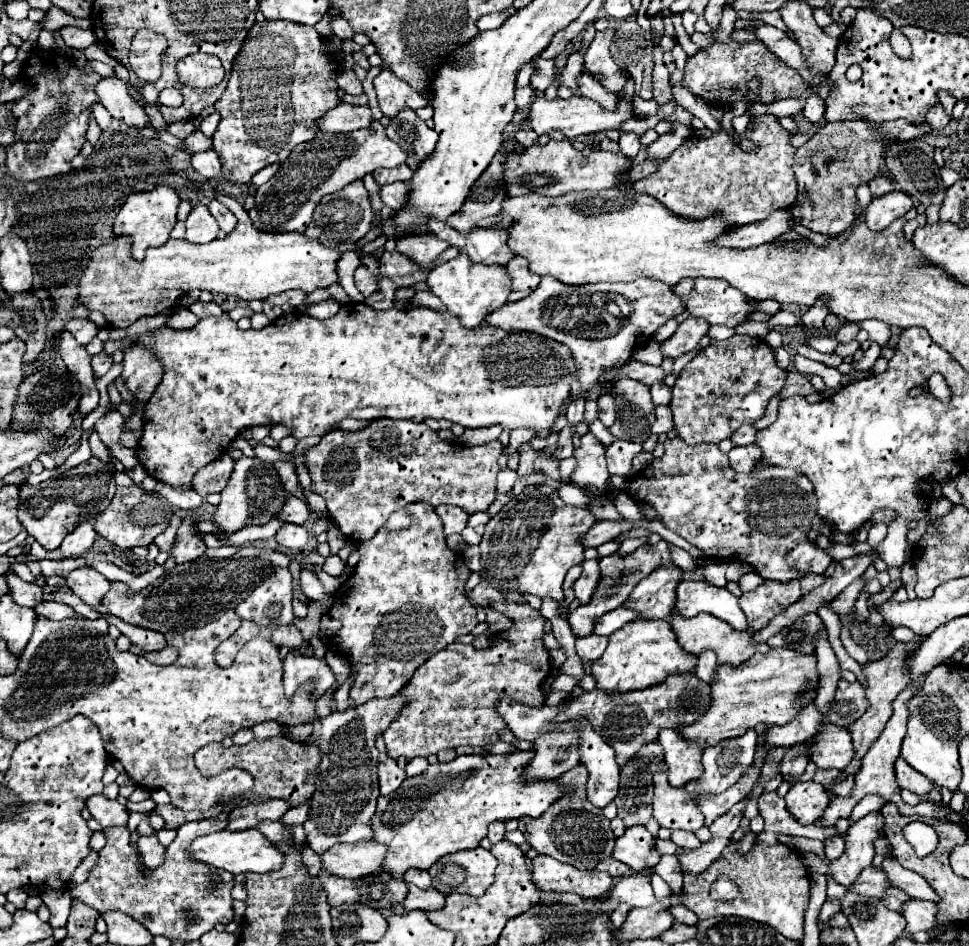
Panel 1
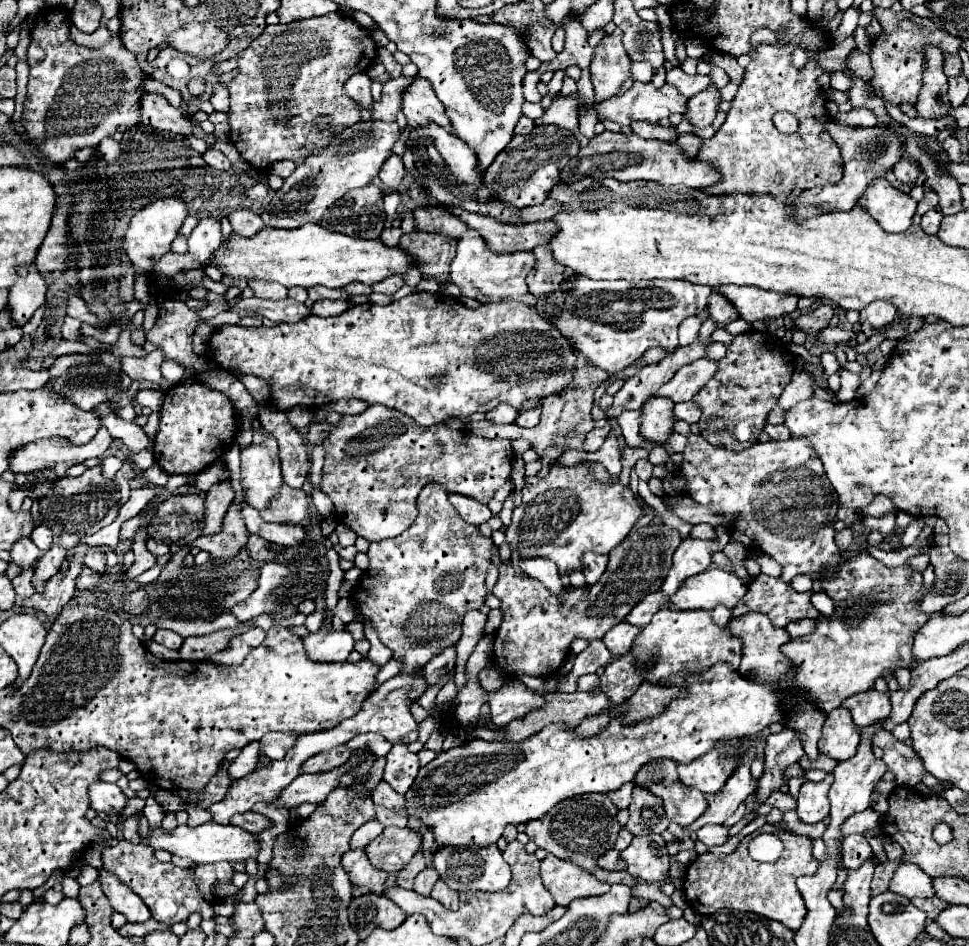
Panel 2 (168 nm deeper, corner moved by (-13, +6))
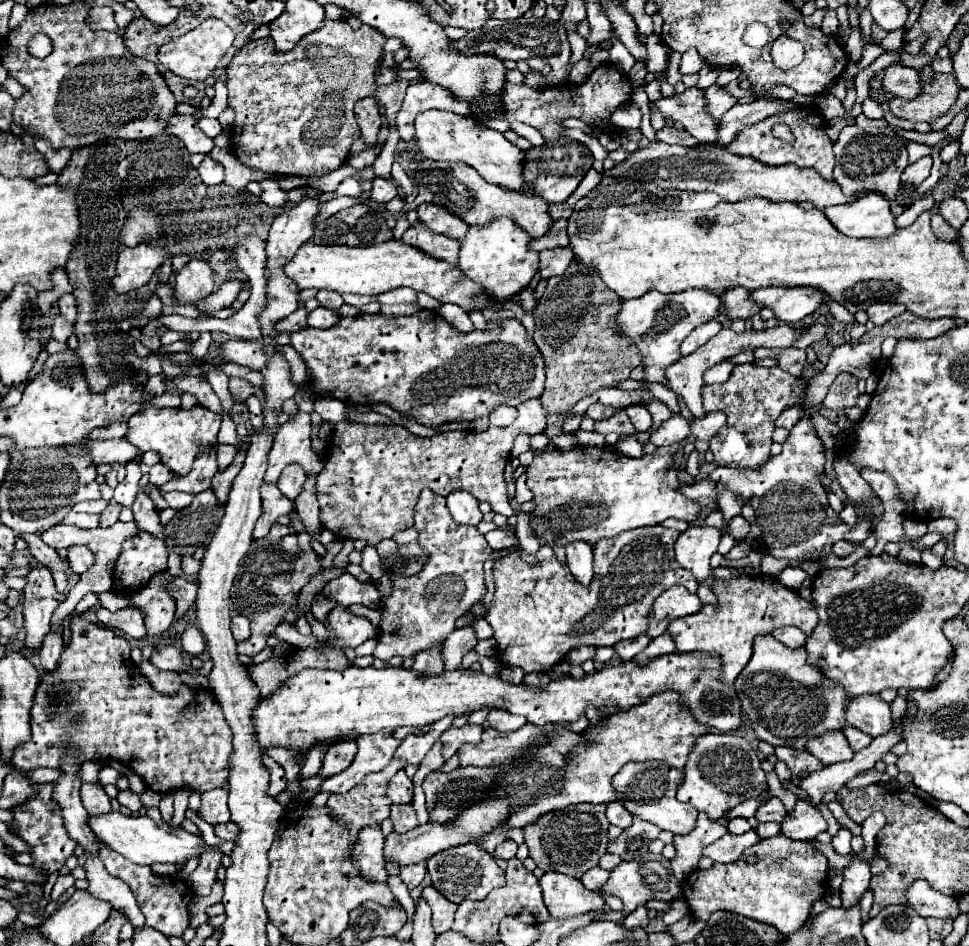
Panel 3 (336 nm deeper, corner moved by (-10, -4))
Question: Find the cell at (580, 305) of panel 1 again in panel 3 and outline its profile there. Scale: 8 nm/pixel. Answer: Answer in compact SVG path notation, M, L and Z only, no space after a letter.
M686 289L682 293L658 293L650 291L642 297L622 301L622 309L616 317L622 335L630 337L638 349L642 351L644 371L648 383L662 383L666 385L666 369L676 363L680 353L680 343L702 323L716 319L722 313L722 301L718 295L704 291L704 289Z

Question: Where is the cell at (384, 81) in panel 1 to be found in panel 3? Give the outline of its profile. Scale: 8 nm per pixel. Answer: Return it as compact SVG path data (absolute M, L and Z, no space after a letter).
M426 111L416 119L416 141L414 145L426 159L432 161L454 161L474 167L488 183L500 185L502 189L536 195L532 185L524 181L524 161L526 151L512 145L504 139L500 131L492 131L484 125L478 125L472 117L462 117L446 111Z

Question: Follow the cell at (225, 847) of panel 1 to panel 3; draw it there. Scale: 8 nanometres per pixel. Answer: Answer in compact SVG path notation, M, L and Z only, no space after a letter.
M110 811L106 815L88 815L86 823L94 831L94 835L110 847L112 851L124 855L126 859L138 863L138 865L154 865L154 863L182 863L192 857L200 857L206 849L202 839L198 835L192 835L184 831L182 827L170 827L166 823L154 823L146 815L122 815L120 811Z

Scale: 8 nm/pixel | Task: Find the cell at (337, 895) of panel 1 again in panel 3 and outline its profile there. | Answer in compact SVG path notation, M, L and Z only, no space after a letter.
M380 825L364 827L358 831L358 839L354 845L354 857L360 865L362 877L370 881L386 881L386 861L384 861L384 835Z

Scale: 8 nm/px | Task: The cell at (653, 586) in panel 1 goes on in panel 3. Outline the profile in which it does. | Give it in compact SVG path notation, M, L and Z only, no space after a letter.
M690 525L676 541L678 563L706 581L710 575L710 557L718 551L722 533L710 525Z

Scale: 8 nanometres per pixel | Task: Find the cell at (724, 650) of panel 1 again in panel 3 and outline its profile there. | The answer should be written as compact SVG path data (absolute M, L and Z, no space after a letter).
M770 635L756 637L754 655L734 685L752 731L760 741L770 745L804 749L810 737L818 737L824 731L842 729L846 725L844 713L850 703L848 693L836 681L826 679L816 665L808 663L804 647L792 651Z

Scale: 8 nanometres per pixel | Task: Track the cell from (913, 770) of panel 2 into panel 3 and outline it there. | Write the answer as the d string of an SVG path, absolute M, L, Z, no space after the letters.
M846 725L846 727L842 729L842 733L846 735L846 739L848 739L848 743L850 743L850 747L852 747L854 751L864 749L864 747L870 745L870 741L872 741L870 735L866 735L866 733L862 733L860 729L854 729L854 727L850 727L850 725Z

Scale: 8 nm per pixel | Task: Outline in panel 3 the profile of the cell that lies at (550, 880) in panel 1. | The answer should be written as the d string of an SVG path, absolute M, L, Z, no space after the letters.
M544 873L540 879L544 903L552 917L574 917L588 911L600 911L604 899L596 891L586 891L584 885L560 873Z

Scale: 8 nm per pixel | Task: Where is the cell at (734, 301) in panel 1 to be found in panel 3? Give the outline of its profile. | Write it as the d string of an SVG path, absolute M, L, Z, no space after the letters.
M766 287L766 289L756 289L752 295L754 295L754 301L772 309L776 319L786 323L802 321L806 315L814 313L826 297L824 291L810 289L810 287L802 287L802 289Z

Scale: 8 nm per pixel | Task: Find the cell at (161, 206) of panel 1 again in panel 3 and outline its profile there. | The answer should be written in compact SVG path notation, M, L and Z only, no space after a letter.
M136 245L126 247L118 253L116 275L112 279L112 287L116 293L128 293L142 285L148 285L156 269L168 259L166 245Z

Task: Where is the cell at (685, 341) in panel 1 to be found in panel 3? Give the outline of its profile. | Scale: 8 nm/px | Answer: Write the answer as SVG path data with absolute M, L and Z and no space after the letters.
M734 287L730 291L726 291L722 297L722 305L726 305L726 317L728 319L750 319L754 317L762 305L758 305L752 297L750 297L752 291L748 289L742 289L742 287Z

